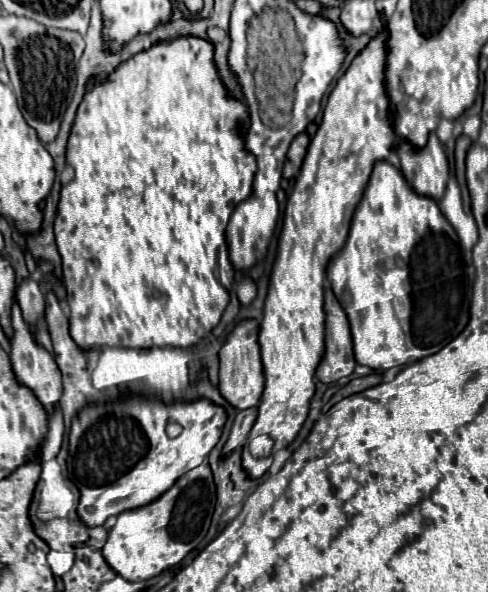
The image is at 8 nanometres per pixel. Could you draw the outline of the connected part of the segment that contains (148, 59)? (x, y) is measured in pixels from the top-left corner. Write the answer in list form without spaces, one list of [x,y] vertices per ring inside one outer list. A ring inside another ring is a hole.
[[[181,35],[171,41],[159,41],[149,49],[119,63],[105,81],[89,79],[83,101],[79,103],[75,121],[67,141],[67,165],[75,169],[75,177],[61,187],[61,201],[55,219],[55,237],[59,254],[63,257],[63,281],[67,287],[67,301],[71,307],[71,335],[79,347],[135,347],[151,349],[151,345],[189,347],[197,345],[219,323],[223,309],[229,303],[229,287],[233,285],[233,269],[227,257],[225,227],[233,209],[251,195],[253,177],[257,171],[255,155],[245,149],[245,137],[237,123],[249,123],[247,105],[227,93],[219,69],[215,65],[215,47],[211,41]]]

